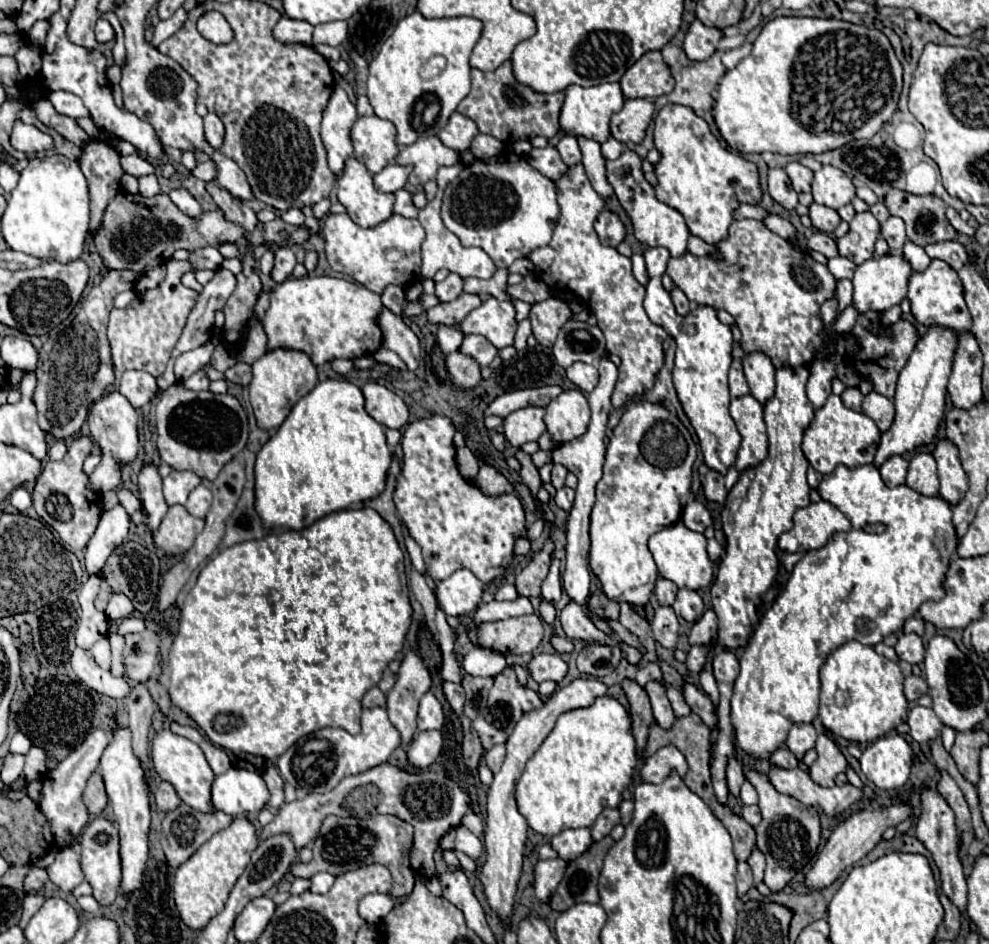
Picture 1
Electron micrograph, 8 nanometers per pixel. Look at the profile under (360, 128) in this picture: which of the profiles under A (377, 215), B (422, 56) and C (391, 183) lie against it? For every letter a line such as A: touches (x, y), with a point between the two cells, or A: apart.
A: touches (363, 164)
B: touches (393, 124)
C: touches (383, 167)

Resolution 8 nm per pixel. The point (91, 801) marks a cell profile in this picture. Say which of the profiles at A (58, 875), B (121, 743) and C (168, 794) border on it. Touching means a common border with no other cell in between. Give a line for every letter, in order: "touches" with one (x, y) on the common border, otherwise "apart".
A: apart
B: touches (104, 787)
C: apart

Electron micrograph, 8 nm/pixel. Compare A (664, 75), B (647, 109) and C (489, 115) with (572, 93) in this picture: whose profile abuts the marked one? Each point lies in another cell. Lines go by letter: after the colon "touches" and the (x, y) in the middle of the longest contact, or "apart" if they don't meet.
A: touches (621, 90)
B: touches (614, 114)
C: touches (560, 111)

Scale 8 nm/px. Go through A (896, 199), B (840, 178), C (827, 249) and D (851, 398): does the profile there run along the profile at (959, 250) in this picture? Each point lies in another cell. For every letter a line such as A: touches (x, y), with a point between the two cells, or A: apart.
A: touches (940, 242)
B: apart
C: apart
D: apart

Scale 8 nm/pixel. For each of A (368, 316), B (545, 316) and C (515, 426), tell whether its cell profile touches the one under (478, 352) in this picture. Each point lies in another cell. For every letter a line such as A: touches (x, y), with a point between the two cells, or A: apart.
A: apart
B: apart
C: apart

